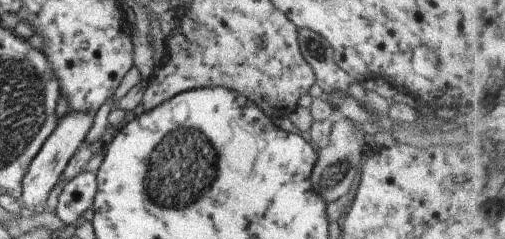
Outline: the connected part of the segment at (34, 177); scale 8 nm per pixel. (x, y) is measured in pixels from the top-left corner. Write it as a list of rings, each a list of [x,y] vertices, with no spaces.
[[[68,111],[64,118],[59,120],[56,130],[47,138],[40,152],[29,166],[27,175],[22,183],[22,194],[18,199],[24,213],[28,215],[40,215],[46,211],[46,203],[49,194],[56,188],[60,182],[63,172],[69,163],[69,160],[75,155],[84,142],[86,135],[92,128],[94,115],[92,113],[71,113]]]

